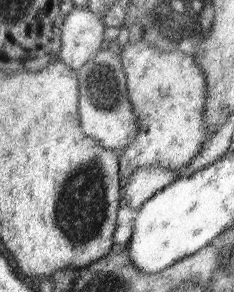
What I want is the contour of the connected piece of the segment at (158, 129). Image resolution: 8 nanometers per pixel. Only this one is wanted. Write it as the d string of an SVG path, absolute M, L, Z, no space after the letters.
M145 39L128 42L119 53L122 68L126 75L127 93L133 113L139 117L140 130L133 143L119 154L119 175L124 184L137 168L159 166L169 171L177 171L193 161L202 150L203 144L211 138L211 130L205 124L206 79L202 69L191 55L183 51L159 51L151 47Z

